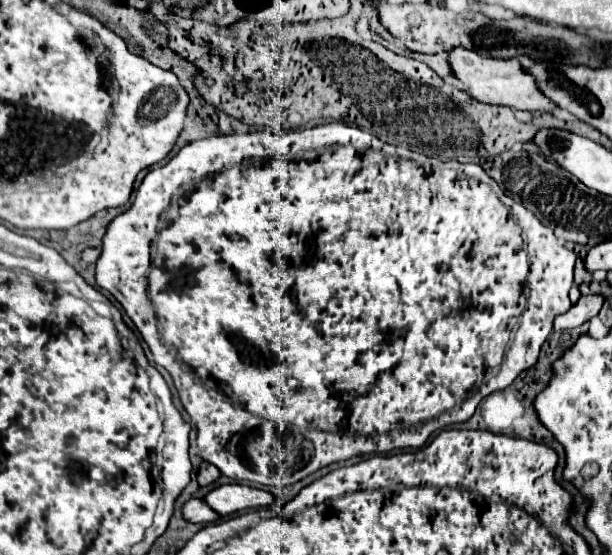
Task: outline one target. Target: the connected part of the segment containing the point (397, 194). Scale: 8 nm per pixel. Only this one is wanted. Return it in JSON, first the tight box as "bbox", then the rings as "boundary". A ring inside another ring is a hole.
{"bbox":[96,122,576,488],"boundary":[[[330,122],[324,126],[314,126],[314,128],[304,128],[304,130],[292,130],[288,134],[274,134],[270,130],[246,132],[246,134],[220,134],[220,136],[210,136],[210,138],[186,144],[166,166],[154,168],[146,174],[144,182],[140,184],[140,188],[136,192],[134,204],[124,214],[116,216],[108,224],[108,230],[106,230],[102,242],[104,242],[102,254],[96,262],[96,284],[100,288],[106,288],[108,292],[112,292],[112,296],[122,304],[122,308],[126,310],[130,320],[140,330],[144,342],[148,344],[154,365],[164,366],[170,372],[173,382],[167,384],[176,396],[180,394],[181,405],[184,406],[184,409],[178,410],[184,420],[190,424],[191,429],[198,430],[198,448],[200,448],[202,458],[208,460],[210,464],[214,464],[216,468],[220,468],[220,472],[226,474],[228,478],[248,480],[248,482],[258,482],[258,484],[270,484],[270,486],[278,486],[278,488],[286,488],[290,484],[296,484],[298,480],[310,476],[312,472],[316,472],[328,464],[334,464],[334,462],[344,462],[352,456],[372,454],[372,452],[382,454],[382,452],[390,452],[396,448],[420,448],[426,444],[426,440],[436,430],[444,430],[452,424],[466,422],[474,414],[474,410],[482,398],[486,398],[488,394],[492,394],[496,390],[508,388],[522,370],[526,370],[538,362],[540,348],[542,348],[544,340],[548,338],[548,334],[552,332],[554,318],[558,314],[564,314],[568,310],[568,306],[572,306],[572,302],[568,298],[568,290],[574,284],[572,272],[574,272],[574,262],[576,262],[576,254],[572,250],[564,248],[558,242],[558,238],[552,234],[552,230],[548,230],[548,226],[544,226],[534,214],[524,214],[522,204],[516,204],[512,198],[508,198],[500,190],[498,182],[494,178],[490,178],[482,166],[462,164],[456,160],[442,162],[438,158],[424,158],[420,154],[412,154],[406,145],[384,144],[382,140],[376,140],[372,134],[368,134],[360,128],[350,128],[350,126],[340,124],[340,122]],[[154,258],[160,258],[162,266],[166,266],[166,262],[170,266],[172,266],[172,262],[178,262],[178,264],[174,266],[174,270],[168,270],[166,288],[158,294],[158,298],[150,300],[148,298],[148,270],[150,270]]]}

